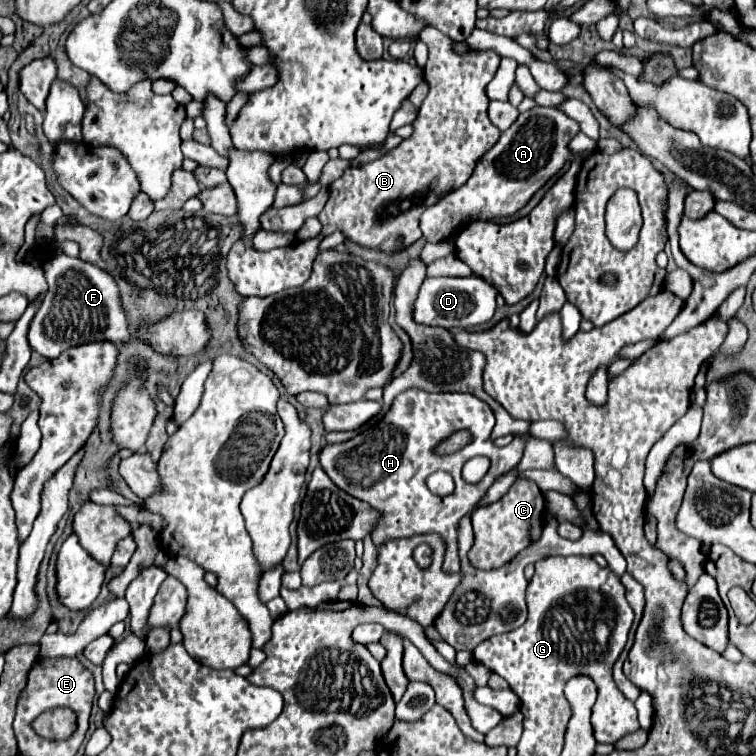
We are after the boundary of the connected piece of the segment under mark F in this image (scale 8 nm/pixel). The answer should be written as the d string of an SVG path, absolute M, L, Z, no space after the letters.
M69 255L47 259L47 263L43 263L43 271L49 289L29 329L29 345L33 351L43 355L45 359L55 359L69 347L91 341L109 339L129 343L127 319L121 307L119 287L113 277L91 263Z

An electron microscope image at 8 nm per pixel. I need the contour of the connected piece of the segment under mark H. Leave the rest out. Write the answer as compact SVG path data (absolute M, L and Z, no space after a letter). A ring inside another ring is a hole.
M409 389L395 397L385 417L387 423L365 429L345 443L327 443L319 453L319 463L339 489L369 503L383 515L379 527L371 535L375 545L381 545L387 539L439 533L447 543L443 571L457 573L461 569L461 559L457 555L457 529L461 517L471 515L493 481L521 461L525 439L515 437L507 447L497 447L491 441L491 429L495 425L491 407L465 393L427 393L421 389ZM461 429L467 429L473 441L465 445L465 449L457 451L457 457L439 457L435 447ZM477 455L491 459L491 467L479 483L467 483L461 477L461 469L465 461ZM439 469L449 471L455 479L455 491L447 497L433 497L425 485L425 479Z

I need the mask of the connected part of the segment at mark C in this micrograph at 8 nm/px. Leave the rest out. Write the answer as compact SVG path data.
M519 477L509 493L505 493L499 501L489 503L485 507L477 507L471 515L475 541L467 553L469 563L475 569L497 569L509 563L517 553L539 541L543 527L547 521L547 501L543 491L529 479Z

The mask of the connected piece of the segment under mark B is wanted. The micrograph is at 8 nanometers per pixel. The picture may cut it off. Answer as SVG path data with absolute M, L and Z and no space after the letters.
M433 27L423 29L419 39L428 47L429 58L423 68L423 78L429 85L429 93L423 105L419 107L417 119L413 121L413 135L399 143L399 147L389 151L385 157L359 167L349 167L341 179L329 185L331 195L325 209L321 211L323 231L343 231L349 241L385 253L405 249L421 237L421 213L433 203L437 203L441 195L459 189L471 177L475 161L481 155L485 155L485 151L493 147L493 143L497 143L501 135L501 131L497 131L497 127L493 127L493 123L487 117L489 99L485 95L485 87L493 79L501 57L495 51L481 51L477 55L457 55L451 49L451 39L447 39L441 31Z

